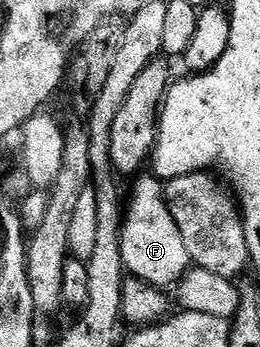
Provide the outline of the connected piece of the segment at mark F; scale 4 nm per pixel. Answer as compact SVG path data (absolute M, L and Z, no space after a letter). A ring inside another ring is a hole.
M159 177L135 179L132 199L126 202L123 215L121 246L125 271L131 277L140 278L151 286L175 287L193 265L186 246L184 233L176 221L175 213L166 197L166 186Z

